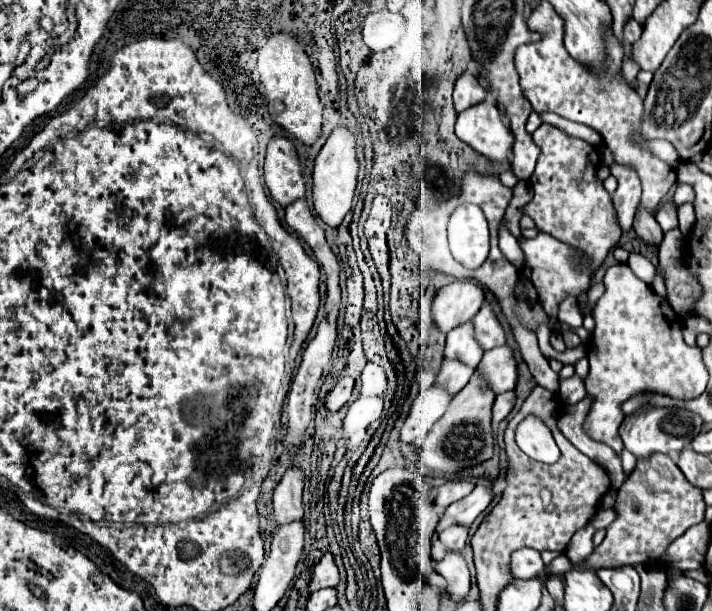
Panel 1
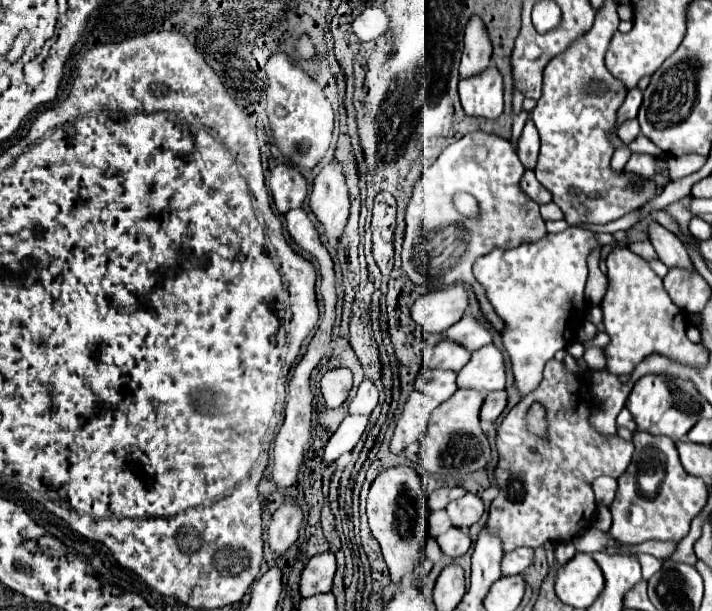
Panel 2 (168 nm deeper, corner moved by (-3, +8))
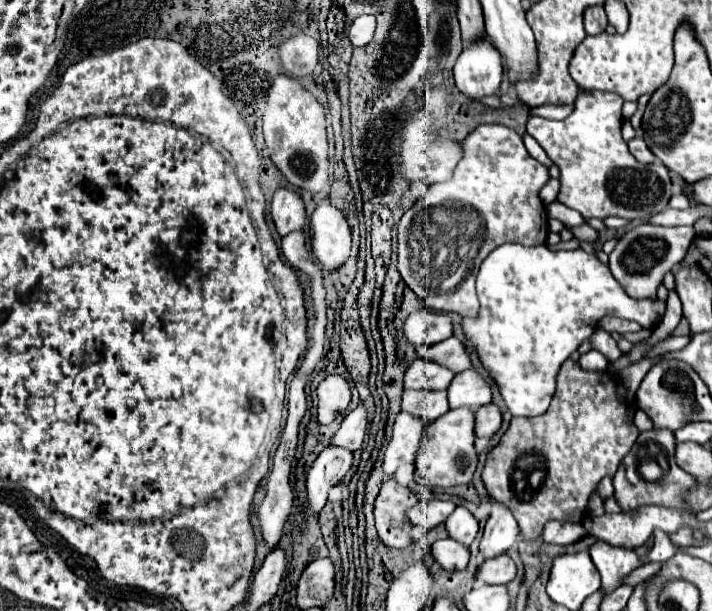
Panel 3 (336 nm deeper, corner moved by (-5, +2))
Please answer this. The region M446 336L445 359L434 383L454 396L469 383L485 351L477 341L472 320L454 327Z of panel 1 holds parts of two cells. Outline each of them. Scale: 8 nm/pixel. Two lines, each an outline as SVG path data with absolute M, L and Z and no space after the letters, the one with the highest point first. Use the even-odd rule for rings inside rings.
M469 320L454 327L446 336L444 357L459 359L462 363L478 368L485 351L477 341L473 321Z
M445 358L440 367L434 383L453 396L469 383L474 372L474 367L455 358Z

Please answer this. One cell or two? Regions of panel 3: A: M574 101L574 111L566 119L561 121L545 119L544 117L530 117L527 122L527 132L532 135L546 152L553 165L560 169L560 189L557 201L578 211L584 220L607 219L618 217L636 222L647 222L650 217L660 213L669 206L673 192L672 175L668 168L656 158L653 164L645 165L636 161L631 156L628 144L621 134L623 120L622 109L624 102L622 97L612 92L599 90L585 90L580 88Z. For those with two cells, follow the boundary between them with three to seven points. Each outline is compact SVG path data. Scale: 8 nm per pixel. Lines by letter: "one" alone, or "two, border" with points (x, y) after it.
A: one

